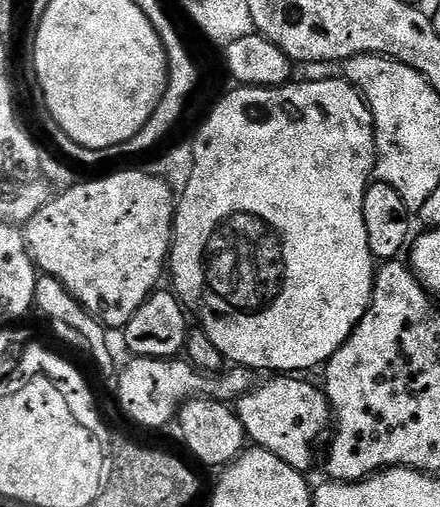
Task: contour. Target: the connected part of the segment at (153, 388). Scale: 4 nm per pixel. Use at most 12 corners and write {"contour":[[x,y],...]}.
{"contour":[[130,358],[117,399],[141,427],[165,427],[190,399],[233,405],[258,372],[197,371],[184,358]]}

